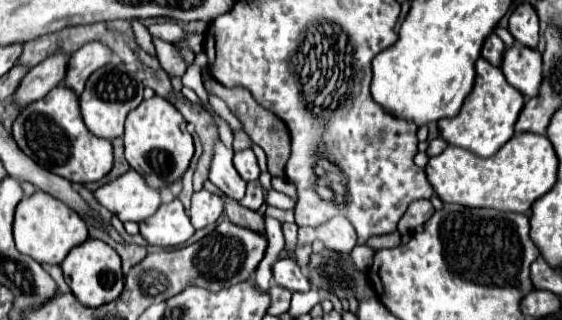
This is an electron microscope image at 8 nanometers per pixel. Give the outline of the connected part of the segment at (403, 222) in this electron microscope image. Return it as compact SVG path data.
M420 199L420 201L410 203L408 211L404 213L404 217L398 223L398 231L402 235L408 231L414 231L418 225L424 225L432 217L432 213L434 213L434 207L428 199Z

